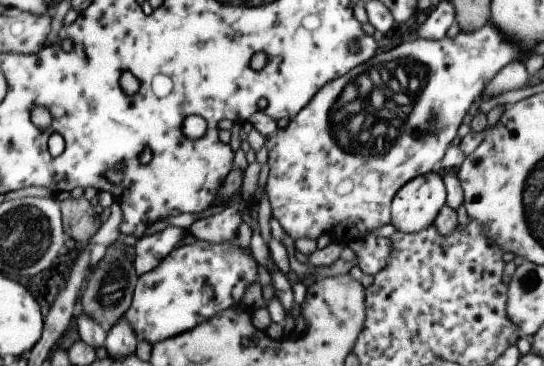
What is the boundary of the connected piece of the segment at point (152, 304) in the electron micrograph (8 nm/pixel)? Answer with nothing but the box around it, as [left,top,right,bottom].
[123,240,256,345]

